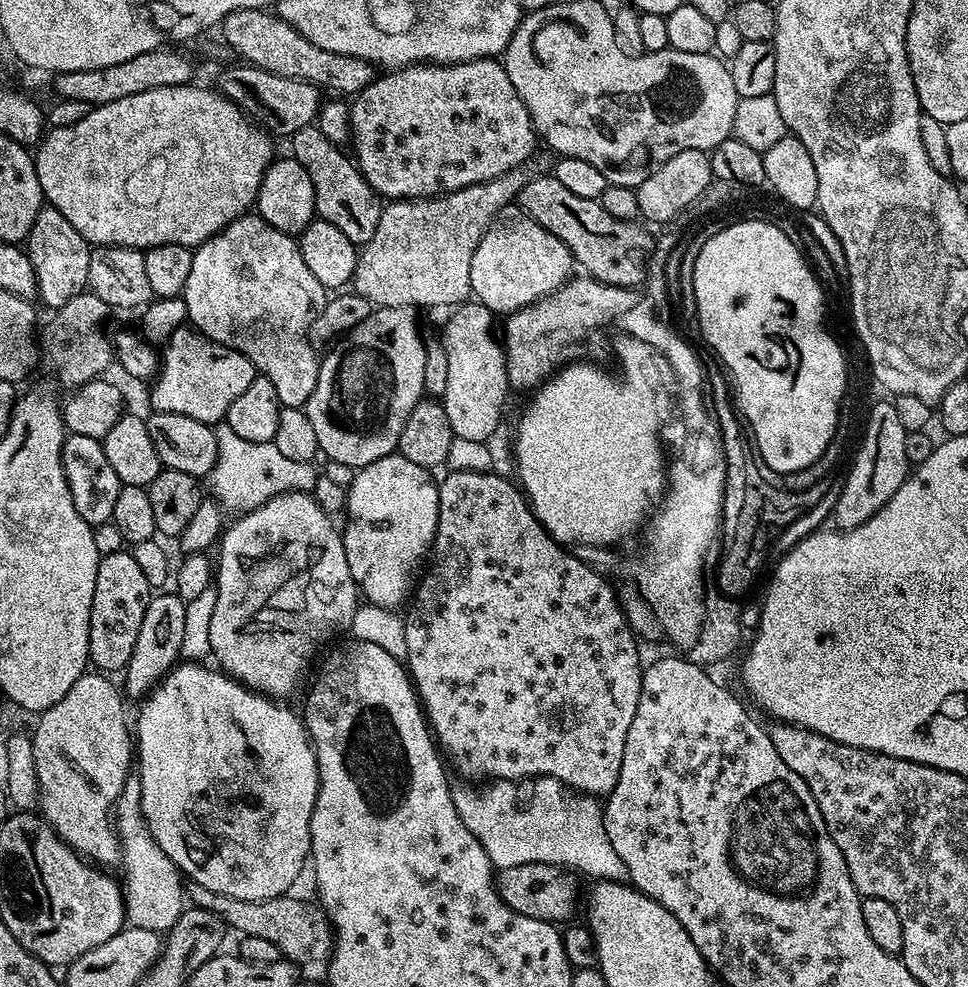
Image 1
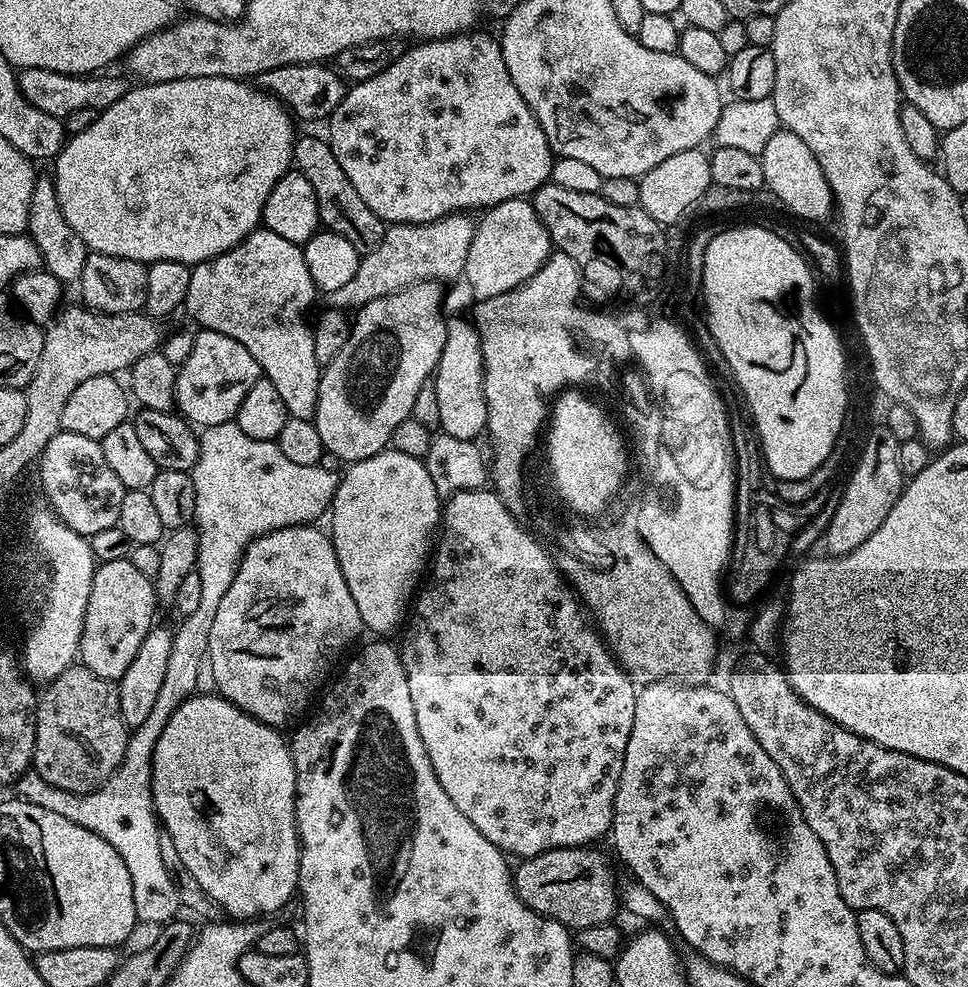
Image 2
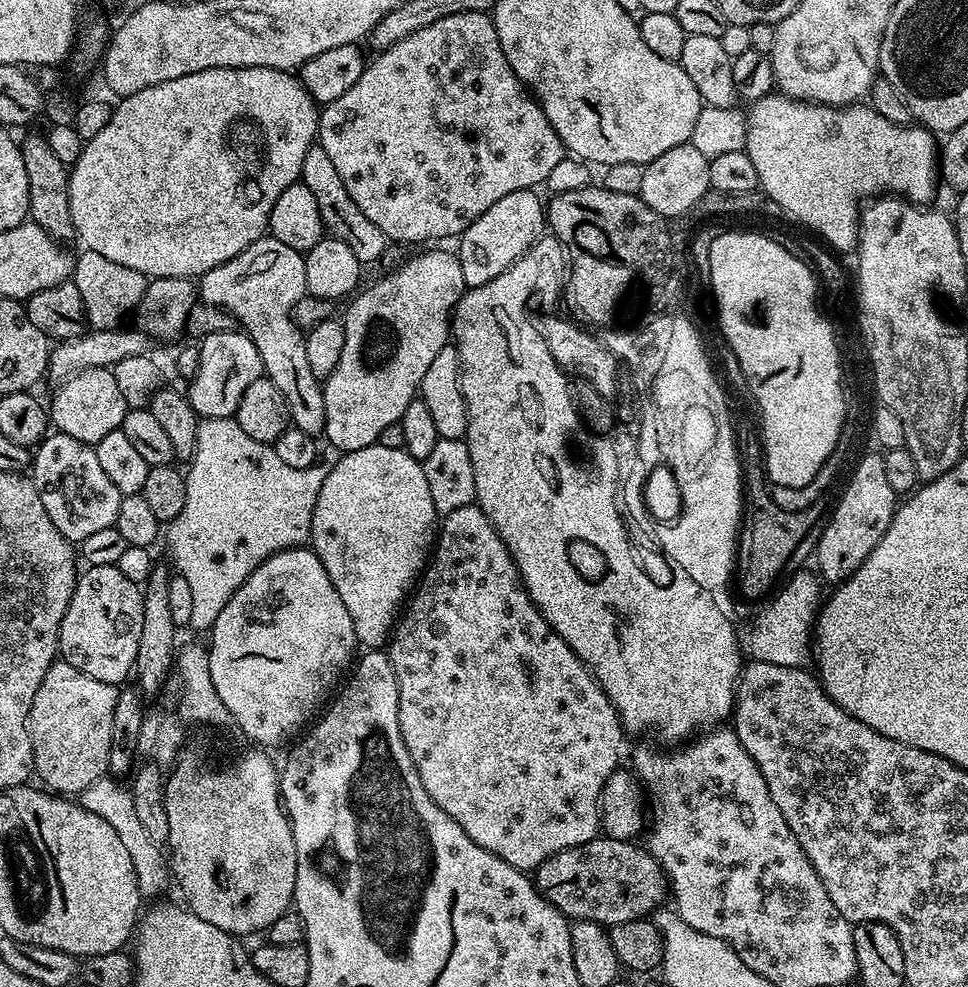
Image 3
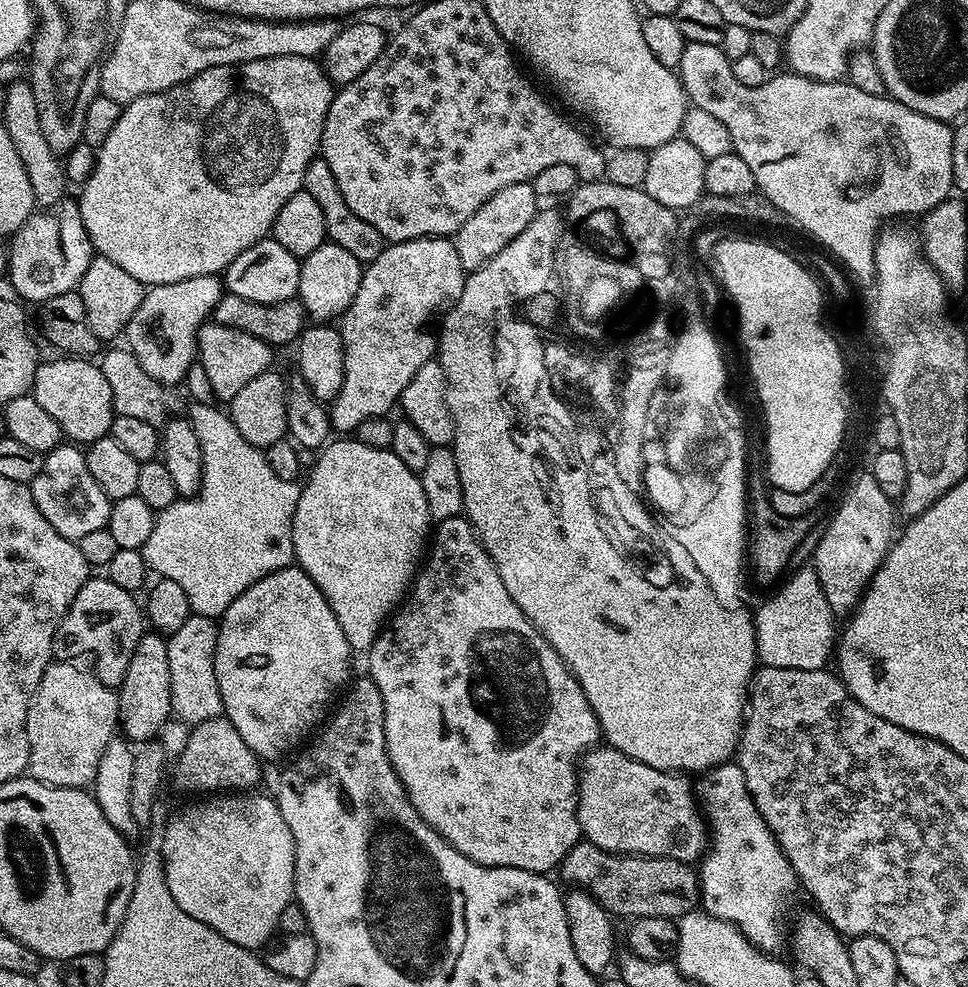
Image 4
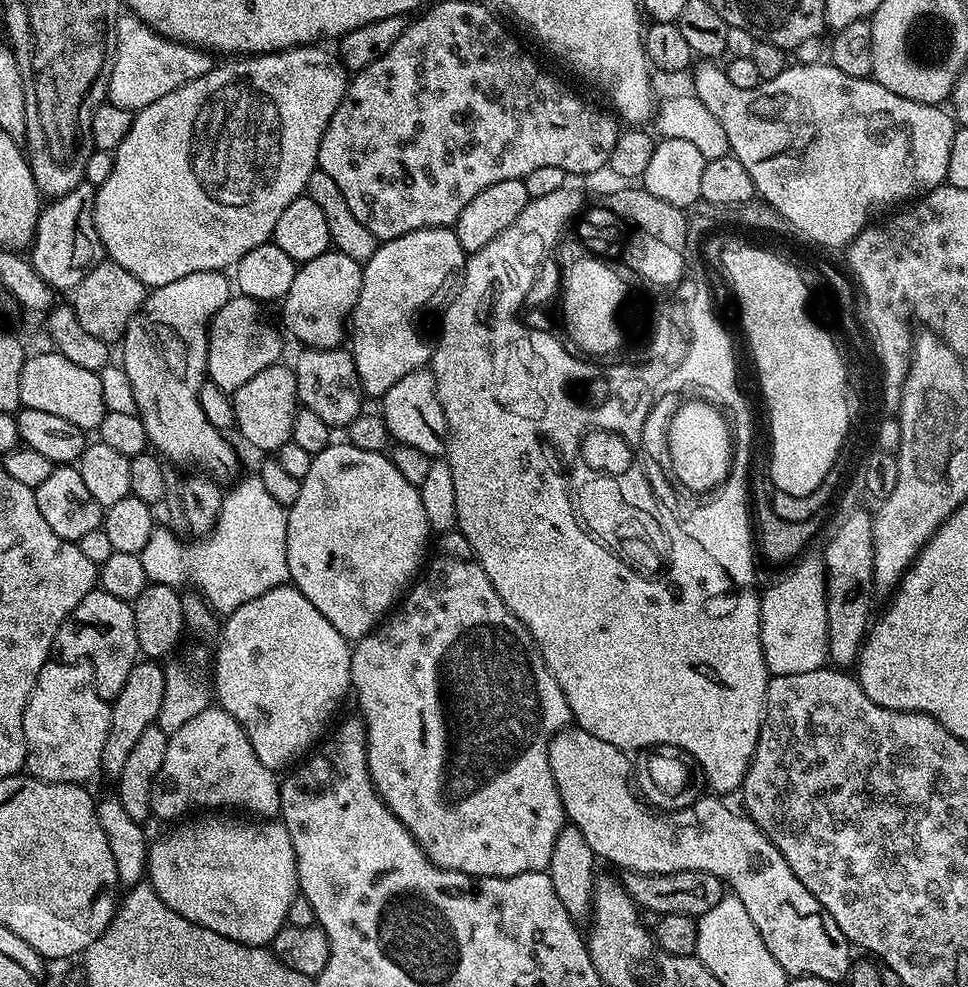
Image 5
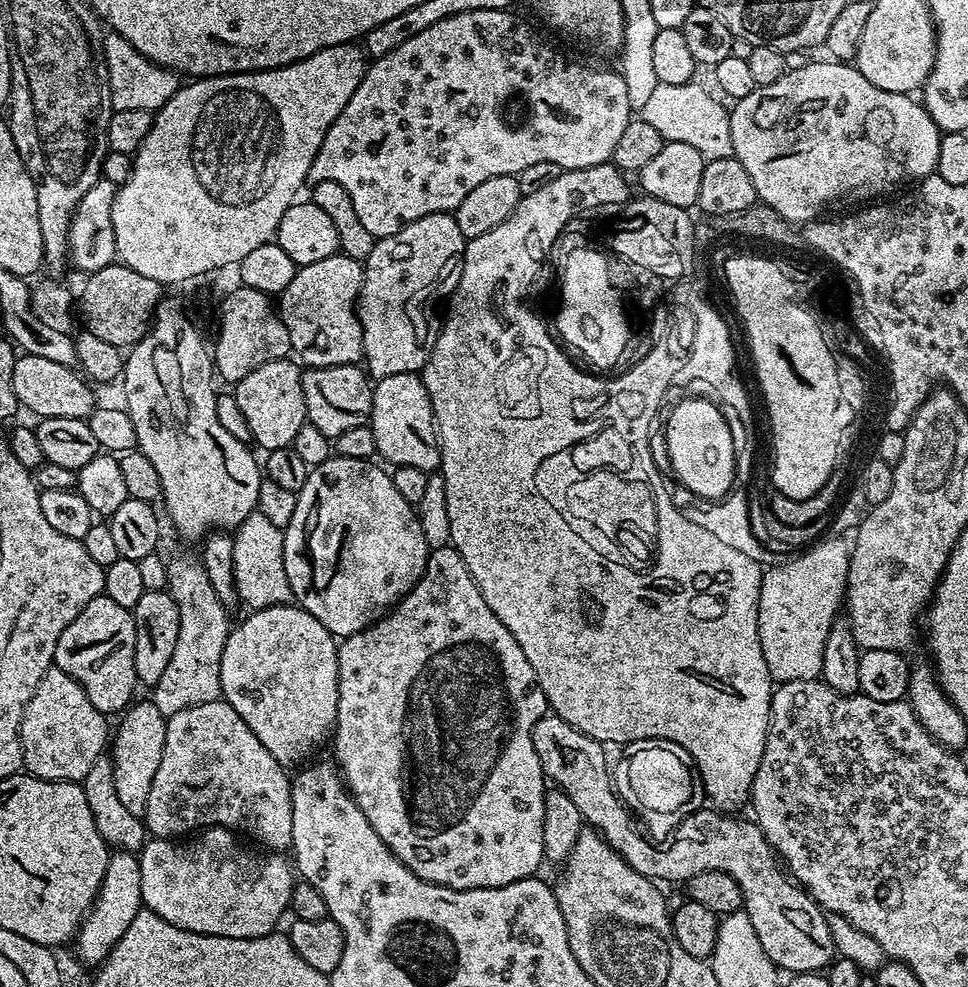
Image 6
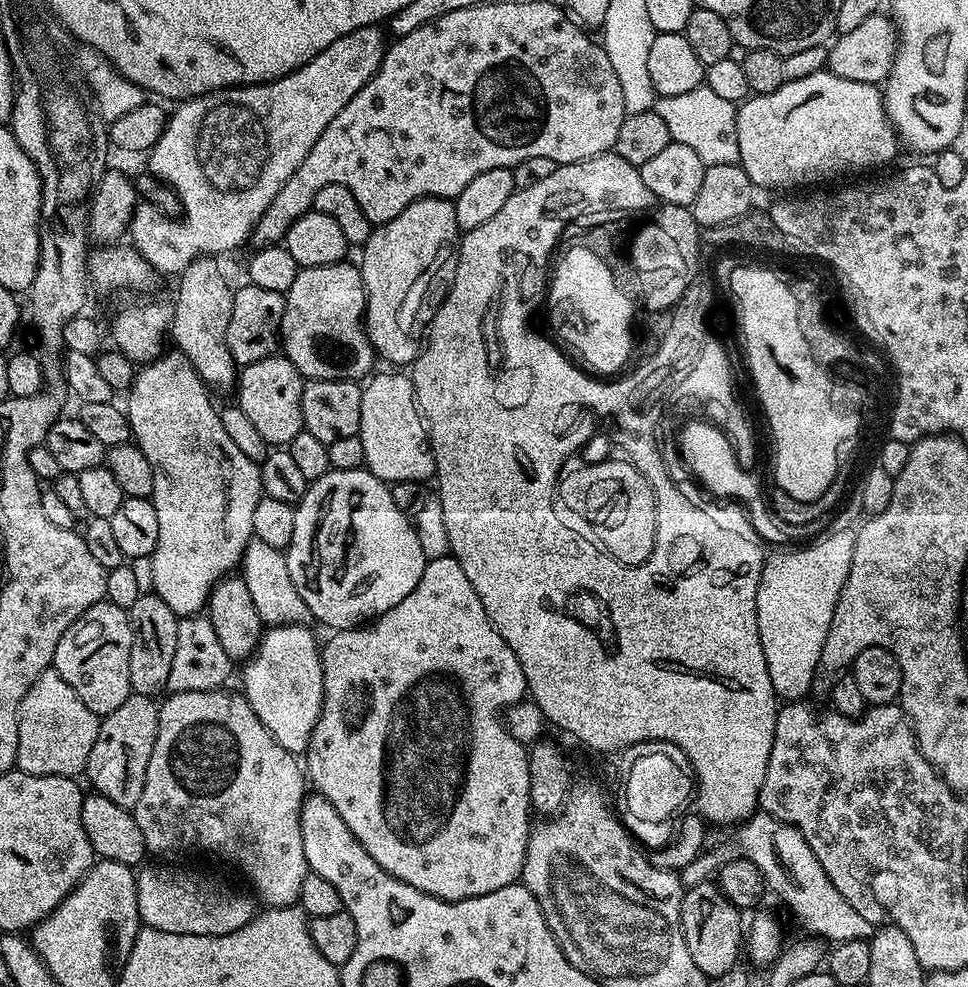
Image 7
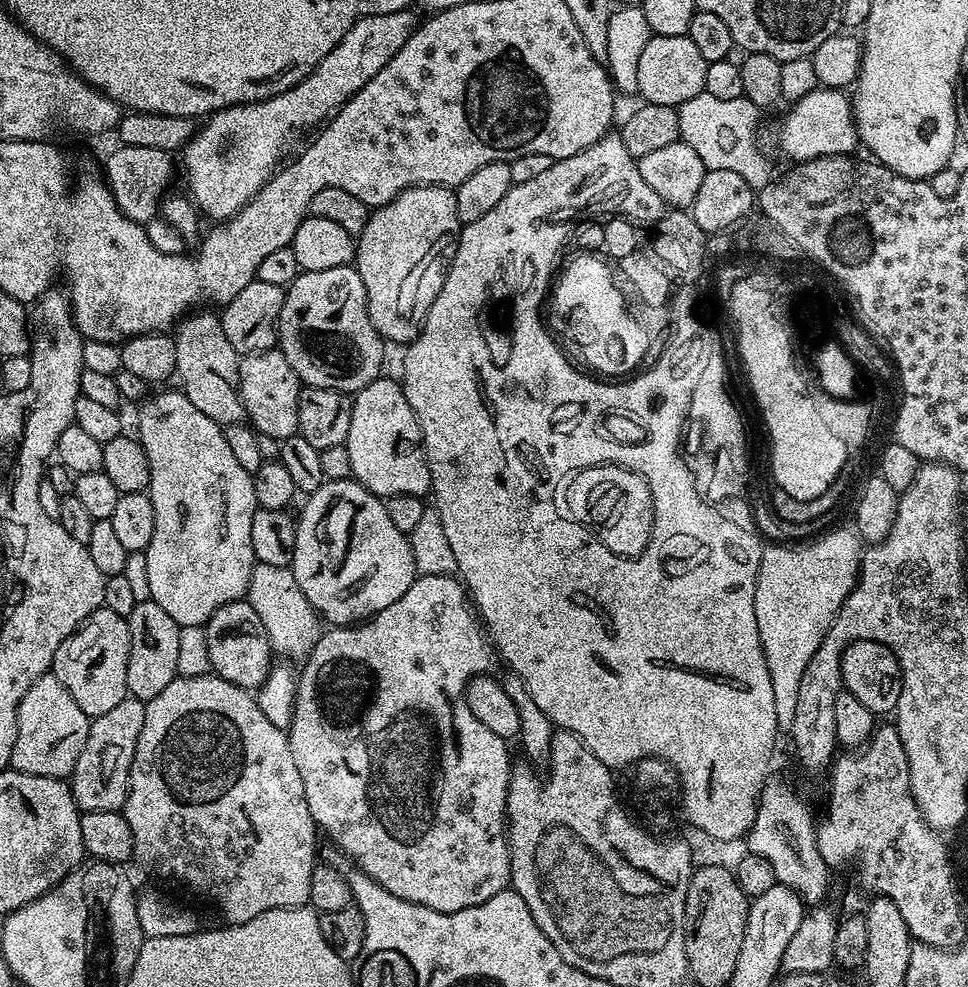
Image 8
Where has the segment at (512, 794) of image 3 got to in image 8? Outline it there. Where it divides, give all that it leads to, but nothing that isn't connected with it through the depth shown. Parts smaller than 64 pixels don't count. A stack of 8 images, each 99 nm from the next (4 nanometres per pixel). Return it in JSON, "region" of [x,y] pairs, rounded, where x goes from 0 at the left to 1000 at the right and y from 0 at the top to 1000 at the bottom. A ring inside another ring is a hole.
{"region":[[[431,583],[430,588],[424,594],[424,598],[419,598],[419,602],[415,602],[415,606],[411,606],[411,610],[406,610],[403,614],[399,614],[399,618],[395,618],[389,624],[385,624],[373,631],[363,634],[343,634],[338,638],[332,639],[329,655],[324,655],[324,659],[313,670],[312,676],[314,676],[314,678],[309,678],[308,681],[304,723],[302,724],[302,732],[298,735],[295,741],[298,743],[298,751],[300,752],[300,764],[304,764],[304,773],[308,776],[308,784],[312,784],[312,800],[316,800],[316,817],[320,817],[320,825],[324,829],[327,840],[330,840],[334,846],[336,843],[353,862],[360,863],[361,869],[368,874],[365,876],[367,876],[371,882],[377,883],[383,892],[390,894],[390,898],[395,898],[403,906],[407,906],[407,910],[415,910],[419,914],[428,914],[432,918],[440,918],[444,922],[472,924],[473,922],[486,922],[486,918],[498,918],[498,914],[502,914],[502,910],[510,910],[510,906],[522,903],[529,894],[529,887],[527,886],[527,865],[525,864],[525,849],[523,846],[525,793],[529,787],[529,780],[531,777],[529,766],[525,763],[526,751],[520,746],[510,744],[504,737],[498,736],[498,732],[494,732],[494,727],[490,727],[490,719],[486,719],[486,715],[479,706],[480,701],[483,699],[483,691],[486,689],[489,689],[492,685],[498,685],[509,680],[507,678],[508,665],[510,669],[510,653],[503,639],[498,635],[498,629],[495,623],[490,619],[490,613],[478,591],[476,591],[470,583]]]}

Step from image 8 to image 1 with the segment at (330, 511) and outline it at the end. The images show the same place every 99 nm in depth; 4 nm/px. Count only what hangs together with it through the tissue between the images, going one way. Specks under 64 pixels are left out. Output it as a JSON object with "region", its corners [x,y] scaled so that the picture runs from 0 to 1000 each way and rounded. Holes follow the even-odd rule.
{"region":[[[406,460],[399,464],[390,464],[390,468],[382,468],[378,473],[371,475],[364,490],[357,494],[360,532],[354,532],[353,535],[357,569],[362,569],[362,582],[366,586],[371,603],[379,611],[389,612],[392,616],[409,618],[414,615],[412,612],[417,607],[417,611],[423,607],[431,591],[432,581],[439,574],[440,564],[445,560],[446,547],[450,543],[452,533],[455,496],[451,487],[446,487],[446,482],[447,479],[432,472],[432,468],[424,468],[424,464]]]}

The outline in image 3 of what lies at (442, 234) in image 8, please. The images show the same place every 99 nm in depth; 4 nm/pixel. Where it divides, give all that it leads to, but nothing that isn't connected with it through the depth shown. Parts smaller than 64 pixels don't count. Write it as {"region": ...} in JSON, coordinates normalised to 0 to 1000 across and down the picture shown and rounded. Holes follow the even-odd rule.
{"region":[[[434,253],[431,259],[419,264],[384,288],[384,292],[377,291],[375,294],[369,295],[367,299],[358,305],[360,313],[353,316],[355,325],[355,333],[357,334],[357,347],[353,350],[353,363],[349,363],[349,371],[345,371],[345,375],[334,386],[335,406],[337,407],[337,432],[335,433],[335,442],[345,453],[351,454],[352,459],[365,458],[366,456],[374,456],[378,452],[389,449],[392,447],[395,436],[399,436],[399,432],[404,430],[412,430],[419,411],[424,411],[424,407],[431,404],[434,396],[434,388],[436,383],[440,383],[440,374],[448,368],[448,362],[452,360],[452,355],[457,355],[465,344],[465,325],[468,315],[475,301],[481,295],[481,289],[477,282],[477,270],[474,262],[470,258],[467,259],[463,255],[438,255],[442,253]]]}

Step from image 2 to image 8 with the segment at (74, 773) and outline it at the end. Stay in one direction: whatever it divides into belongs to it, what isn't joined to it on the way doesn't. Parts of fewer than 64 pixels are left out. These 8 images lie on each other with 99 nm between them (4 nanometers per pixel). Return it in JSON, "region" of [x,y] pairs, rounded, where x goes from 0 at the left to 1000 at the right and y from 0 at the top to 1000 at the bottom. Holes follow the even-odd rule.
{"region":[[[51,683],[39,687],[39,691],[27,699],[19,715],[11,781],[57,790],[73,787],[76,772],[81,772],[81,764],[85,764],[85,756],[89,756],[92,733],[93,726],[58,685]]]}

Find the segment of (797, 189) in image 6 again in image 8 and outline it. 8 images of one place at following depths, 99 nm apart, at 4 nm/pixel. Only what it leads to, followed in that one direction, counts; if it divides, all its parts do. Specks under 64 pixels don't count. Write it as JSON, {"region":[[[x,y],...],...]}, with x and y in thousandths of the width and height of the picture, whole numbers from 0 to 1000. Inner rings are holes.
{"region":[[[846,87],[840,88],[840,93],[835,93],[814,114],[810,118],[810,123],[806,126],[806,150],[815,158],[815,163],[818,164],[830,164],[833,162],[844,162],[850,158],[875,158],[877,156],[883,155],[883,150],[886,150],[886,137],[885,137],[885,126],[884,119],[881,117],[881,106],[875,92],[869,91],[867,89],[849,89]]]}

